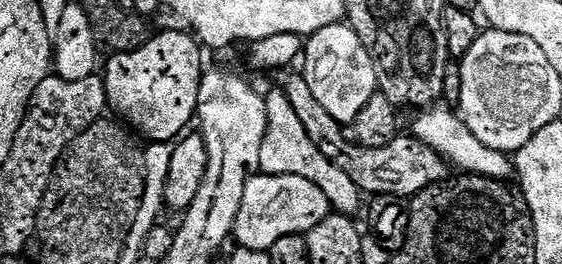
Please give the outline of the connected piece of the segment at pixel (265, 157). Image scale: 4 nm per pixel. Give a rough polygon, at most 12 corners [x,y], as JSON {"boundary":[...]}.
{"boundary":[[266,92],[263,176],[299,176],[353,217],[356,182],[308,138],[292,102]]}

